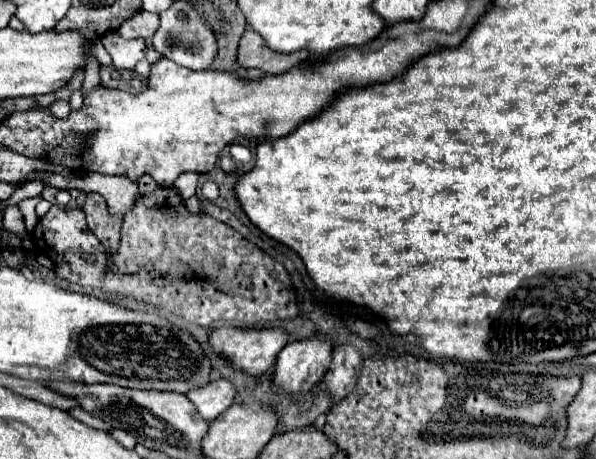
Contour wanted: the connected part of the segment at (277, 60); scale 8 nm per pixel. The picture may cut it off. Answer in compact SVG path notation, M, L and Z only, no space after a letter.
M249 27L245 29L245 33L239 41L239 49L237 49L237 63L239 65L243 65L245 69L261 69L271 75L285 73L285 71L297 67L301 61L307 61L307 57L309 57L307 51L289 53L289 55L271 51L263 43L263 39Z

